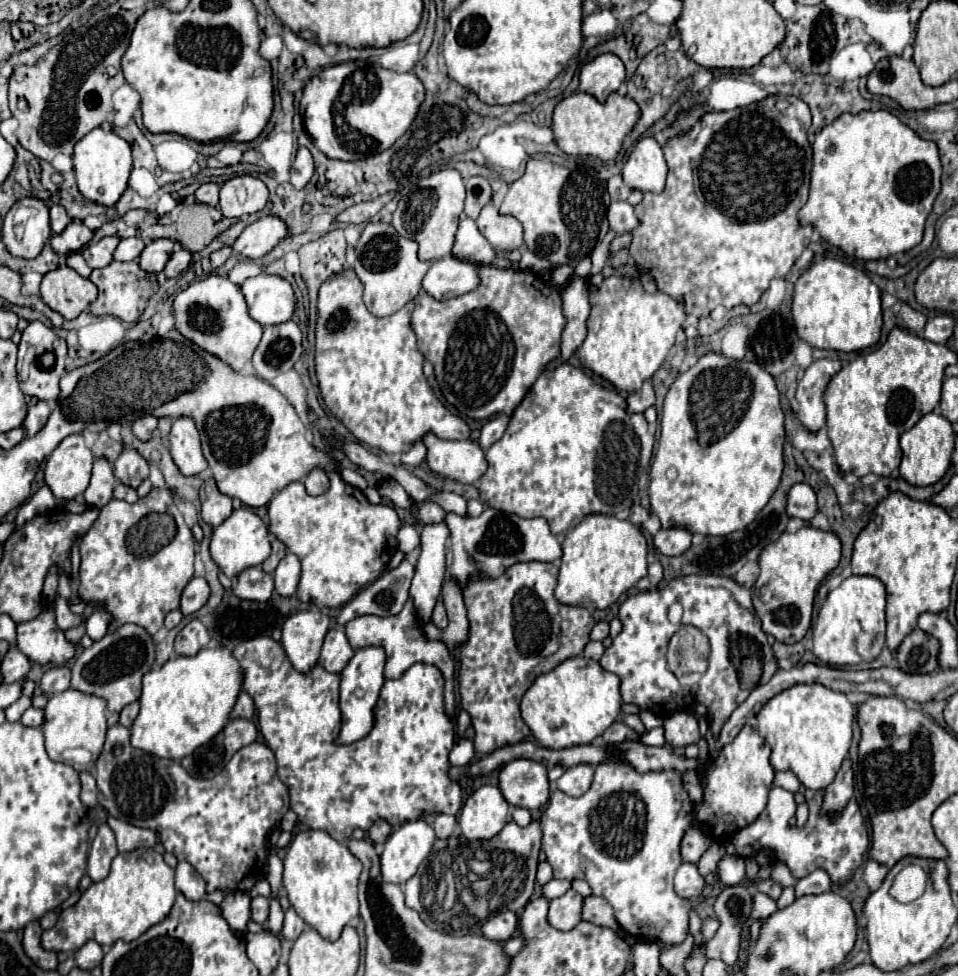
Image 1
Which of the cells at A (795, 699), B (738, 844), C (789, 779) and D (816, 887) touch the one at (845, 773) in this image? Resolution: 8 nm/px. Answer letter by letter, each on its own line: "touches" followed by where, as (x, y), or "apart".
A: touches (836, 773)
B: touches (832, 813)
C: apart
D: apart

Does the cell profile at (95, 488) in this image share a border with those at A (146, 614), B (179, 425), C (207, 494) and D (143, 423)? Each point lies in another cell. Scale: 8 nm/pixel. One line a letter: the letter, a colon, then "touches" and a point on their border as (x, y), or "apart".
A: touches (106, 503)
B: apart
C: apart
D: apart

